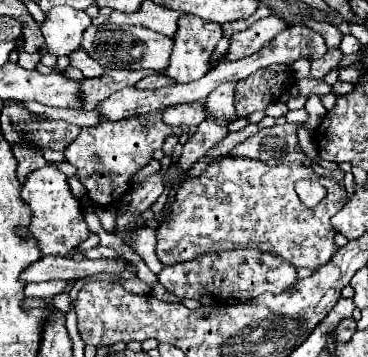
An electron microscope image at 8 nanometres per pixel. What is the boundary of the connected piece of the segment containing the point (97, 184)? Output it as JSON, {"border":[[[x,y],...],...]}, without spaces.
{"border":[[[153,110],[141,116],[133,116],[121,122],[103,122],[97,126],[85,126],[73,144],[67,146],[65,158],[77,168],[79,182],[87,188],[89,198],[99,206],[113,206],[123,200],[131,188],[133,176],[149,164],[155,150],[159,150],[167,136],[179,132],[169,128],[161,120],[163,110]]]}

